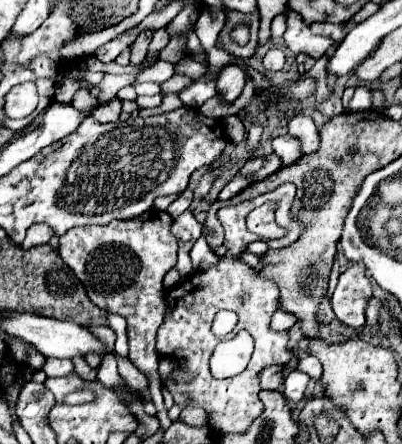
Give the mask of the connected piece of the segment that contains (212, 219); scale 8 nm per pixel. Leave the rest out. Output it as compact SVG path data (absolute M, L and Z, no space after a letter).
M234 197L228 199L228 201L216 201L216 203L212 203L210 209L208 209L208 215L206 215L206 241L208 241L208 245L210 245L212 249L220 247L222 241L224 241L224 237L222 237L222 225L218 223L216 213L218 213L220 207L226 207L228 203L234 203Z

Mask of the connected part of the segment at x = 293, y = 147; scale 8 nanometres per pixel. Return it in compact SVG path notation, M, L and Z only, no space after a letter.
M288 133L272 139L272 149L274 149L274 153L282 159L282 165L286 165L286 167L292 165L292 163L296 163L296 161L302 157L298 139L294 139L294 137L288 135Z

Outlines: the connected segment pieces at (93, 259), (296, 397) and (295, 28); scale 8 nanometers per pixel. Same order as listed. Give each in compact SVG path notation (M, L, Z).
M148 209L140 217L126 221L110 221L108 225L88 225L68 229L60 237L58 253L62 261L74 271L74 275L86 287L90 301L108 313L120 313L128 321L128 357L146 375L152 403L158 409L160 427L170 427L170 417L164 409L162 381L158 373L156 331L164 319L164 275L176 265L178 243L170 231L172 217L166 211Z
M294 369L294 371L286 377L286 381L284 381L284 395L286 395L286 399L298 403L298 401L304 397L304 391L306 391L306 387L308 387L308 381L310 381L310 377L308 377L306 373Z
M286 11L286 19L288 19L288 29L284 33L284 41L292 53L296 55L304 53L312 59L320 59L334 45L334 39L324 35L314 35L310 27L298 17L298 13Z

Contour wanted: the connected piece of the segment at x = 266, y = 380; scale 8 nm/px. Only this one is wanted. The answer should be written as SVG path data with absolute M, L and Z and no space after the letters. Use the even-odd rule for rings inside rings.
M268 367L266 371L260 373L260 385L264 389L280 389L280 385L284 381L282 371L284 371L284 367Z

